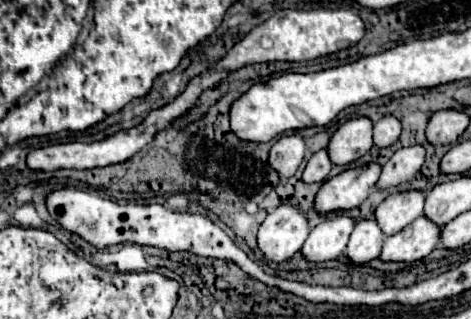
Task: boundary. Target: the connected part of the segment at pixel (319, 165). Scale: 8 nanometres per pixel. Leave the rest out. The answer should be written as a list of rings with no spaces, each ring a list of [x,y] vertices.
[[[319,150],[319,152],[315,152],[315,154],[309,158],[309,162],[307,162],[305,170],[303,170],[301,180],[303,180],[305,184],[323,182],[323,180],[327,178],[329,170],[331,170],[331,162],[329,162],[329,156],[327,156],[327,150]]]

